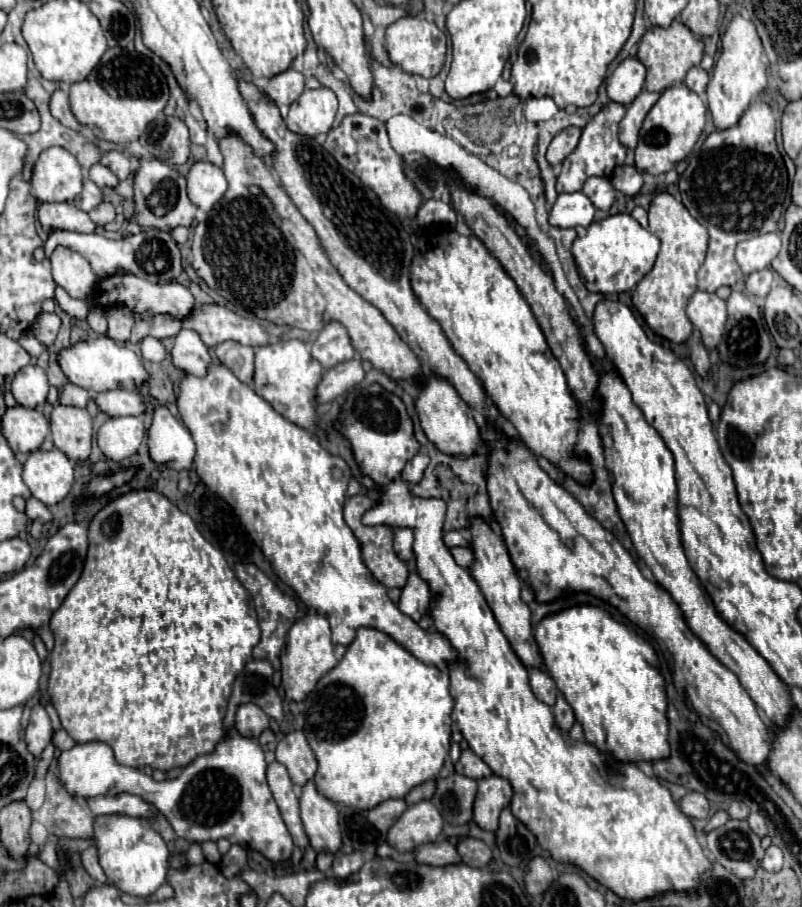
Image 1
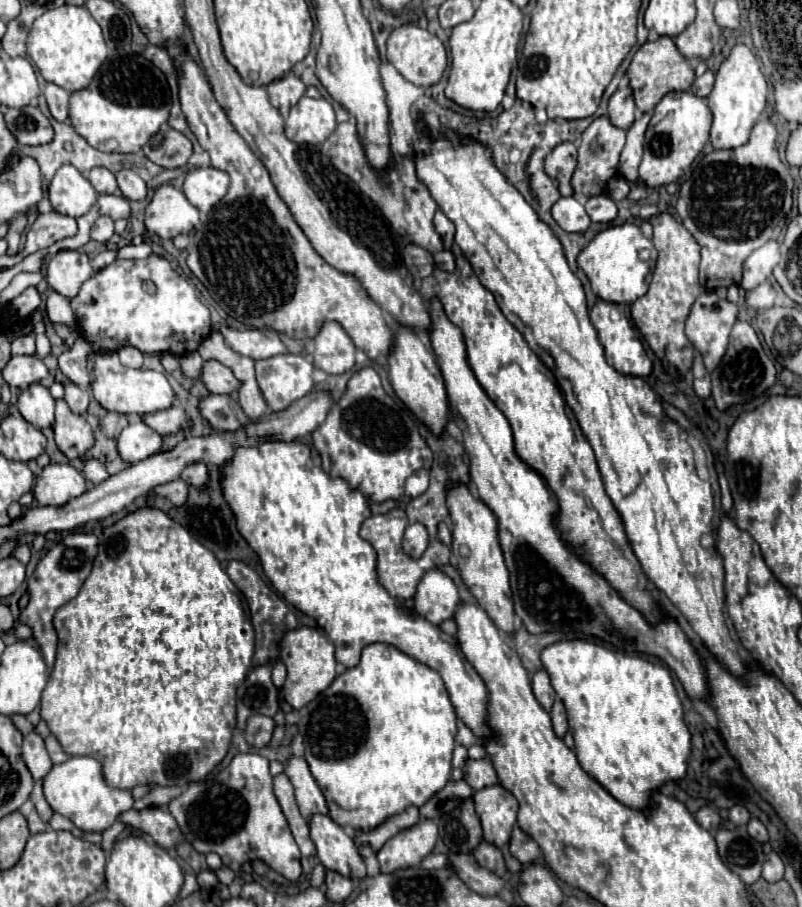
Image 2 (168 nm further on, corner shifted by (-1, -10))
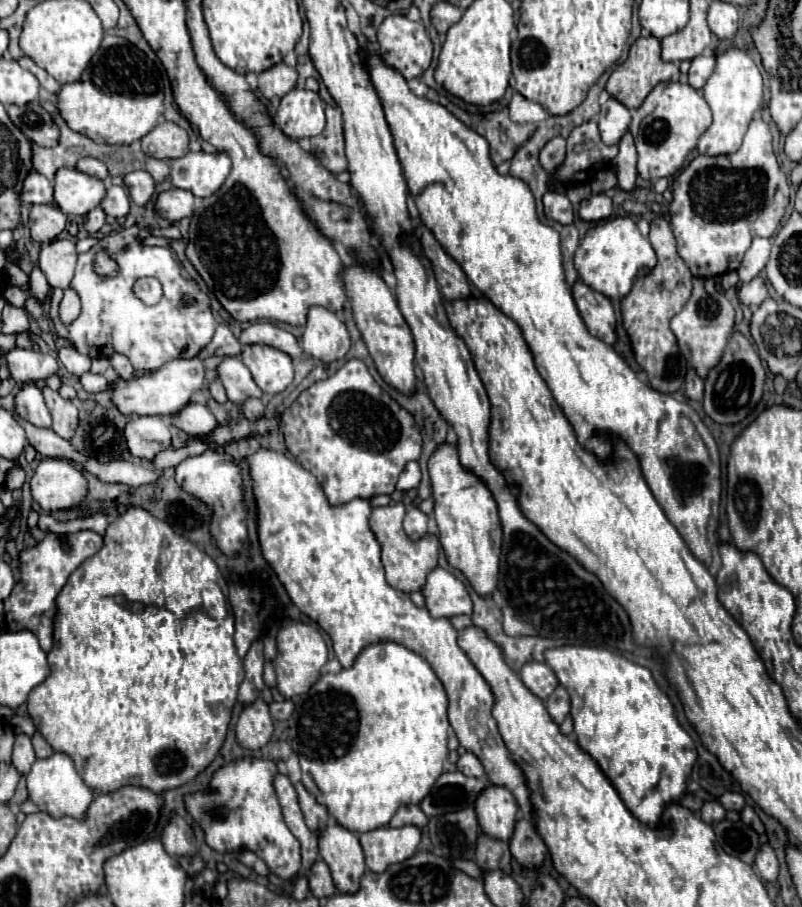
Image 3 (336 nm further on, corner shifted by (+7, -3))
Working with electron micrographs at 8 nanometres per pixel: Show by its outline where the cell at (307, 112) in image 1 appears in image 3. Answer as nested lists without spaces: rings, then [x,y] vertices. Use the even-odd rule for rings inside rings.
[[[291,89],[279,103],[273,123],[291,139],[315,137],[325,129],[323,99],[307,89]]]

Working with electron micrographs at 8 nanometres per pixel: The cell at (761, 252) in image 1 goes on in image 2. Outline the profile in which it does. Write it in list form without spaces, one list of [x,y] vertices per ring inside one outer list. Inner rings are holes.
[[[769,240],[761,248],[749,254],[749,258],[743,264],[743,280],[741,286],[745,290],[753,290],[757,284],[765,282],[771,276],[771,270],[775,268],[779,260],[779,244],[775,240]]]

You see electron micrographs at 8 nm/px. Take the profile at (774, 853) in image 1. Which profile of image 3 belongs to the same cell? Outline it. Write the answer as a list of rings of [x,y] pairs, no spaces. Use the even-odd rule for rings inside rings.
[[[763,845],[755,857],[755,865],[759,869],[759,875],[763,881],[767,883],[773,883],[779,875],[779,861],[777,861],[777,855],[773,851],[771,845]]]

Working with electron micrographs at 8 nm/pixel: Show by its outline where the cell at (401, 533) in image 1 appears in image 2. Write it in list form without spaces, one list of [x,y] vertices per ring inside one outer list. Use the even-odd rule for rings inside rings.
[[[411,524],[411,526],[407,526],[405,536],[403,536],[403,552],[407,556],[419,558],[425,552],[427,544],[429,544],[429,536],[427,536],[423,524]]]

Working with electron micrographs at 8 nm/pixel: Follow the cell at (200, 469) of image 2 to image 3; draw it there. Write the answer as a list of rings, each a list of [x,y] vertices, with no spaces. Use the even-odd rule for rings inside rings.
[[[207,449],[201,455],[193,455],[183,459],[177,467],[177,485],[203,501],[213,513],[211,521],[211,537],[215,539],[217,549],[227,555],[235,557],[247,539],[247,505],[243,499],[243,477],[241,467],[235,465],[235,459],[225,451]]]

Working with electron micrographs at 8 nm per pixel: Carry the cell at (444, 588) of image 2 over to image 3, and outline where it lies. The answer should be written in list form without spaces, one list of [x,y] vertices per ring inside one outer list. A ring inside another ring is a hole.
[[[441,567],[429,573],[423,595],[427,599],[427,609],[433,617],[471,615],[473,611],[473,601],[465,583]]]

